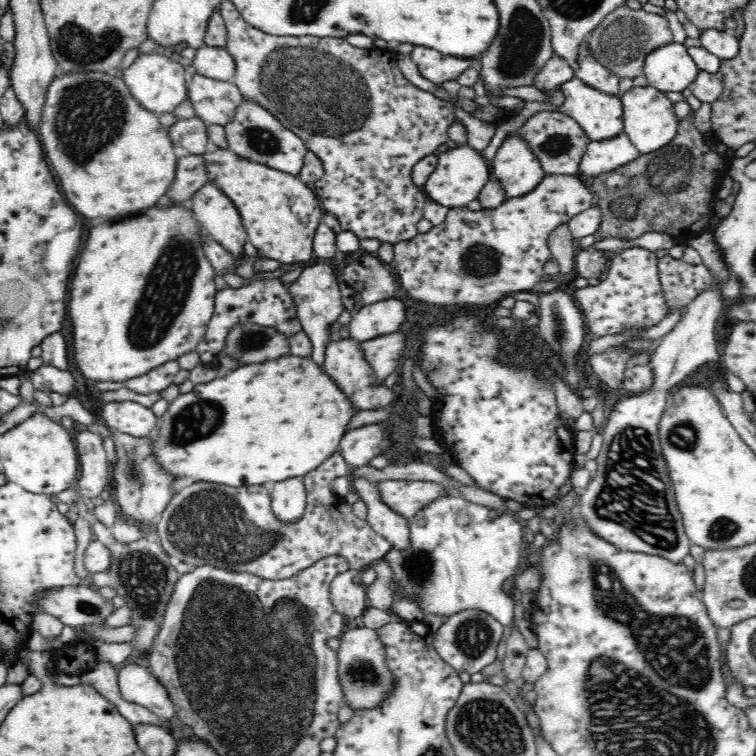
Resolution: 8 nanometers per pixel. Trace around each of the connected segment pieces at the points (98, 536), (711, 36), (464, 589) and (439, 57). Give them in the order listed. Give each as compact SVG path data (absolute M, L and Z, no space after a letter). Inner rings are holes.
M91 520L91 528L95 541L108 547L110 550L110 567L105 572L91 573L87 579L87 585L96 589L103 586L117 588L118 594L127 600L127 606L133 610L133 624L139 628L132 643L134 650L142 652L149 648L156 638L156 624L162 620L164 606L168 602L174 590L178 576L174 572L174 566L170 564L171 556L166 554L158 540L143 536L129 545L118 545L114 541L112 530L108 529L102 522Z
M705 28L699 29L700 47L721 59L731 59L738 55L739 38L734 30Z
M454 494L440 498L422 512L418 512L417 516L409 521L409 534L409 543L404 548L391 546L383 556L392 571L396 595L413 600L426 618L436 616L444 622L464 610L478 610L485 612L502 626L514 630L514 601L506 593L504 586L508 578L517 576L526 561L521 556L524 532L512 513L489 509Z
M415 46L411 58L417 64L419 73L434 84L458 80L466 70L474 66L474 57L446 55L438 50Z

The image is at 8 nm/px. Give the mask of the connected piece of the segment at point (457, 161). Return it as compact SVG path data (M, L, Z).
M468 144L458 145L437 153L436 170L430 174L430 179L422 191L436 202L448 208L456 208L478 199L480 192L492 178L491 162L487 161L480 151Z

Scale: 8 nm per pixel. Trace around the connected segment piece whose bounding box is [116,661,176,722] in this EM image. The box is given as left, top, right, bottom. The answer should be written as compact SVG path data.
M129 661L117 668L116 672L121 693L128 702L145 706L163 722L176 714L176 707L168 696L168 689L152 671L148 672L148 668Z

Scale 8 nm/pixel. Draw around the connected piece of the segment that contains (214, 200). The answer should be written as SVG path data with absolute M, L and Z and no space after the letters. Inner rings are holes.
M206 182L190 198L194 217L206 230L206 234L220 243L226 250L246 256L242 247L246 242L247 232L242 224L242 217L232 199L214 182Z

